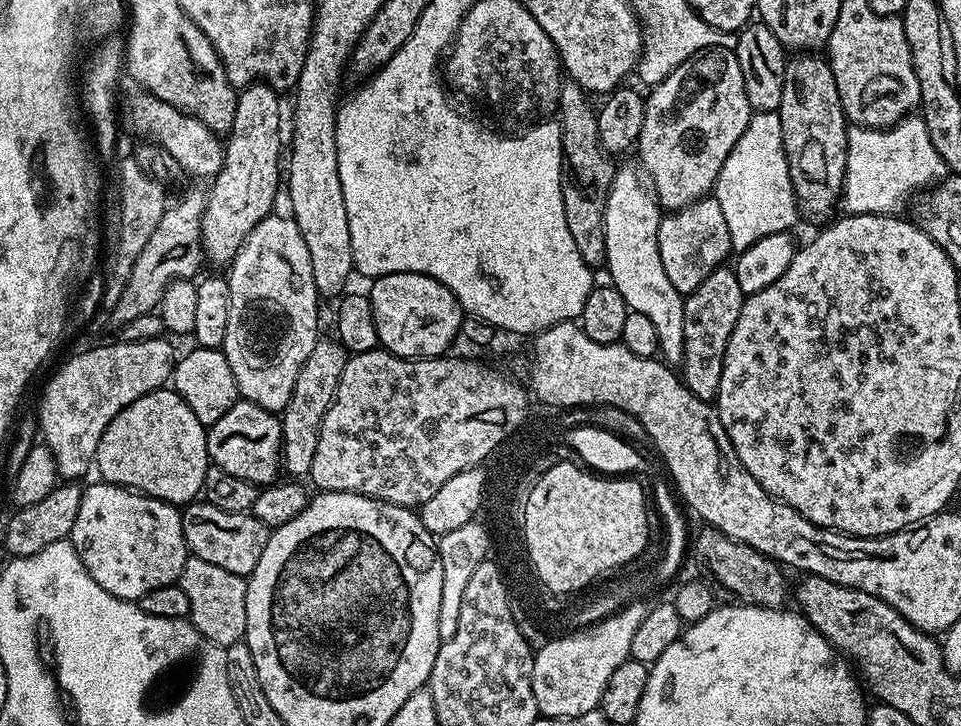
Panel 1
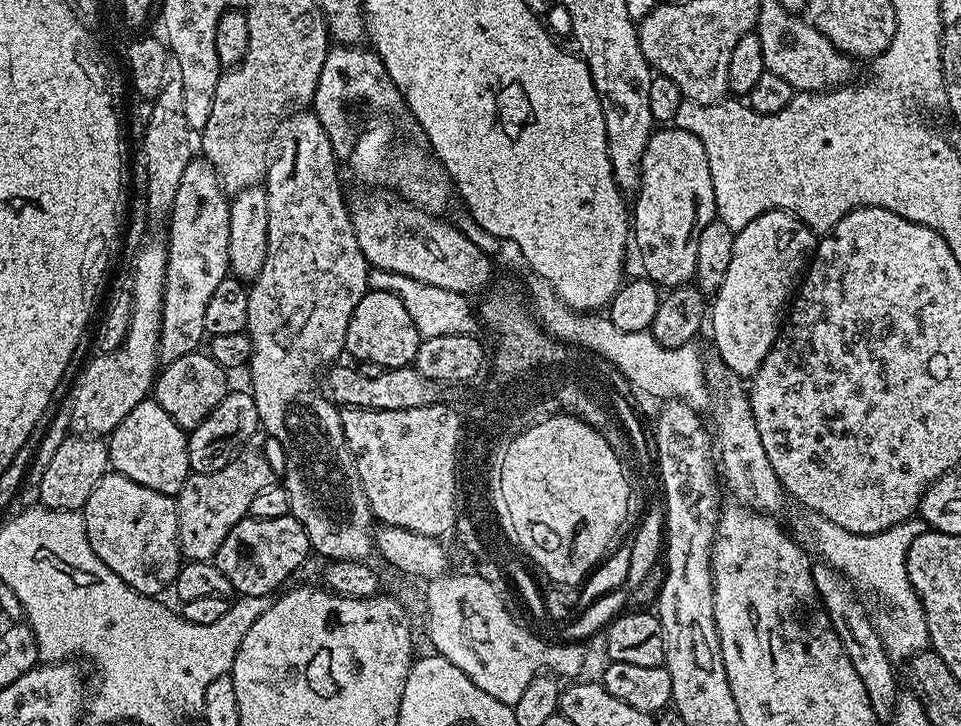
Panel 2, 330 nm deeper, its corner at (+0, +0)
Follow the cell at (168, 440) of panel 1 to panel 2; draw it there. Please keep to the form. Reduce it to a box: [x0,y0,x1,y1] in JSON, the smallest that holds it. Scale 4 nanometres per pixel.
[107,398,193,498]

